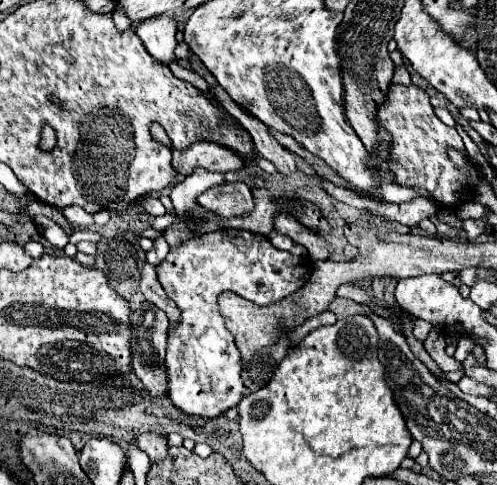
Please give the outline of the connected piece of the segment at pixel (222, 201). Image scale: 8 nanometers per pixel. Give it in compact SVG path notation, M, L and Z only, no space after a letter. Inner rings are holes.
M242 181L210 187L198 197L198 203L208 211L218 213L218 217L222 219L242 217L254 209L252 189Z

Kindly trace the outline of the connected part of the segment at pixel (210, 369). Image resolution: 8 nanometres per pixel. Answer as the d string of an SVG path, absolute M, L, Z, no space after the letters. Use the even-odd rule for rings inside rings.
M222 229L190 239L180 247L170 247L170 253L162 265L156 267L156 273L166 295L174 299L182 311L180 325L168 333L166 367L170 399L176 409L186 415L204 419L218 417L244 399L246 387L240 377L240 353L232 333L224 325L216 297L230 289L256 305L276 303L298 291L310 279L312 265L308 257L274 249L264 235Z

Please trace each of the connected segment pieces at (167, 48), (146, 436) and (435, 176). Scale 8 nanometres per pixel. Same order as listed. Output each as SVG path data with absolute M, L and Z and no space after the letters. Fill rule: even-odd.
M160 15L154 19L146 19L136 27L136 35L142 39L144 47L152 57L164 65L170 65L178 57L174 49L178 47L176 41L176 21L168 15Z
M142 433L138 437L138 449L150 457L150 463L156 463L156 461L164 459L168 453L166 437L160 433Z
M392 85L388 91L388 99L378 109L378 123L392 133L392 161L390 171L394 173L396 183L411 188L423 188L430 191L430 200L438 202L439 208L456 210L462 202L462 190L474 195L474 185L478 179L478 171L470 169L470 177L460 173L454 163L448 159L446 147L452 145L458 151L464 151L462 137L454 127L444 125L430 105L430 97L426 91L416 85Z

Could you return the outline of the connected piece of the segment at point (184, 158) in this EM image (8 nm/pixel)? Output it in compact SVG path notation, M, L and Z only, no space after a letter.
M196 141L186 151L176 151L172 163L180 175L192 173L194 167L206 167L208 171L226 173L240 171L246 165L244 157L236 157L232 149L224 149L224 145L214 145L212 141Z

